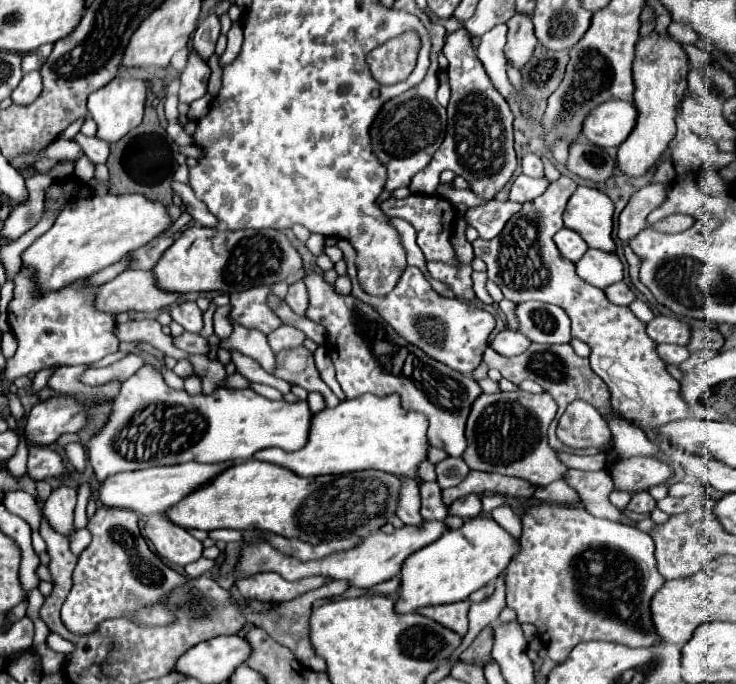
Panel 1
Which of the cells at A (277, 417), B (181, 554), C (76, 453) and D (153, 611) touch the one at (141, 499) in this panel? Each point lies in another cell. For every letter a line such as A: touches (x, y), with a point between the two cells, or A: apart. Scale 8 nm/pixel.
A: touches (167, 465)
B: touches (156, 513)
C: apart
D: touches (120, 508)

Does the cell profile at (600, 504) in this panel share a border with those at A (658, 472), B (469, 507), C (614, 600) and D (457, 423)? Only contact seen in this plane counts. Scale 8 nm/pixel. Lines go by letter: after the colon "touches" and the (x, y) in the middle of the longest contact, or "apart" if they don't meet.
A: touches (611, 479)
B: apart
C: touches (608, 518)
D: apart

